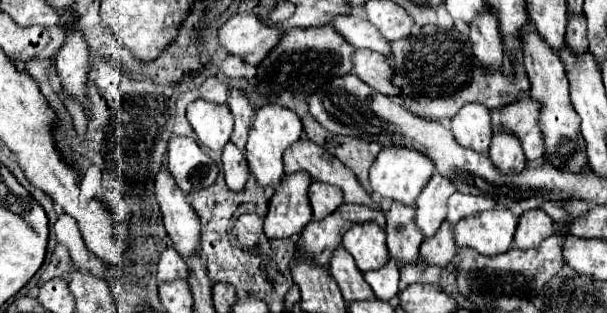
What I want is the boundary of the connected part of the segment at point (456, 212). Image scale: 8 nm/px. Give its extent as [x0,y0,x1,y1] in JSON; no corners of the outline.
[447,192,495,226]

